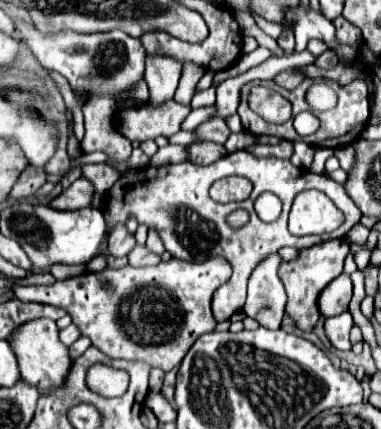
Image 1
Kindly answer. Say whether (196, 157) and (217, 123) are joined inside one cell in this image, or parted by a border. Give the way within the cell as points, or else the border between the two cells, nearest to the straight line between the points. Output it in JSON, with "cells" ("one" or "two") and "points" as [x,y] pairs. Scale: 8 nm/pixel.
{"cells":"two","points":[[197,142],[210,142],[225,145]]}

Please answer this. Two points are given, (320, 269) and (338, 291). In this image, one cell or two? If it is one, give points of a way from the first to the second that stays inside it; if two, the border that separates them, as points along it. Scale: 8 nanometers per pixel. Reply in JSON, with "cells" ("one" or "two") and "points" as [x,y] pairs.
{"cells":"two","points":[[322,315],[318,305],[321,292],[324,292],[324,289],[344,271]]}

